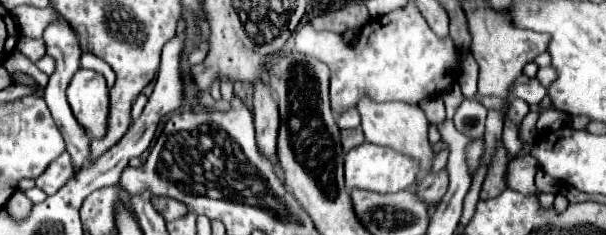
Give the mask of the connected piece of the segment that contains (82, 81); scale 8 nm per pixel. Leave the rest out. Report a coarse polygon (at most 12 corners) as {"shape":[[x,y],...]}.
{"shape":[[81,67],[67,101],[85,131],[103,137],[109,109],[105,77]]}

